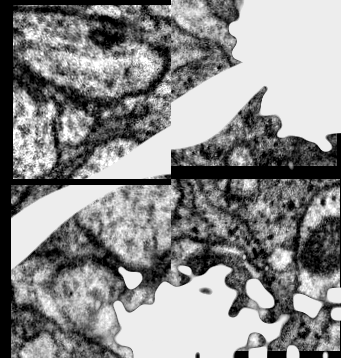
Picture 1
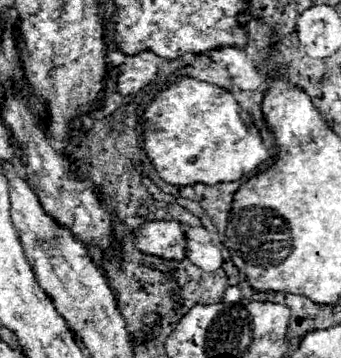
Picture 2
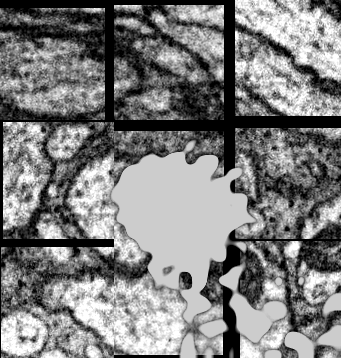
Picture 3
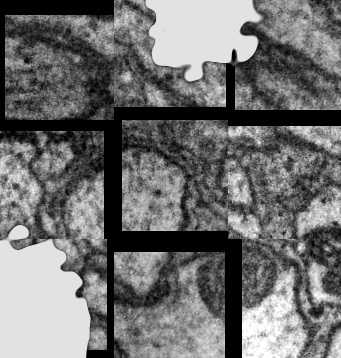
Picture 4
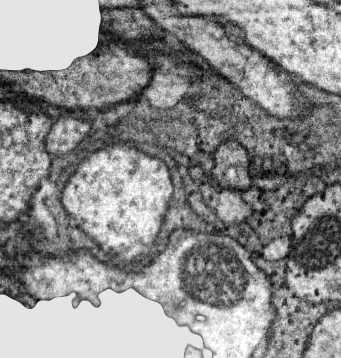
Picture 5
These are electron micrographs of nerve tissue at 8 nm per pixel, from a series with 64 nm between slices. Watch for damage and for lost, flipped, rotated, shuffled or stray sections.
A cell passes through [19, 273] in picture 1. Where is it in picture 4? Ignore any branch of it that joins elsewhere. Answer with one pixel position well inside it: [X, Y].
[218, 331]

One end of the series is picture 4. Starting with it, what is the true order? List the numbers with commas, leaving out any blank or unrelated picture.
4, 2, 3, 5, 1

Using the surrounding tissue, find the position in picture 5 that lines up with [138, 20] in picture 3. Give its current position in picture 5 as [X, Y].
[142, 16]

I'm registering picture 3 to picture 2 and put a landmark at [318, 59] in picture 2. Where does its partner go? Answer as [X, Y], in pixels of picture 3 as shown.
[46, 331]

